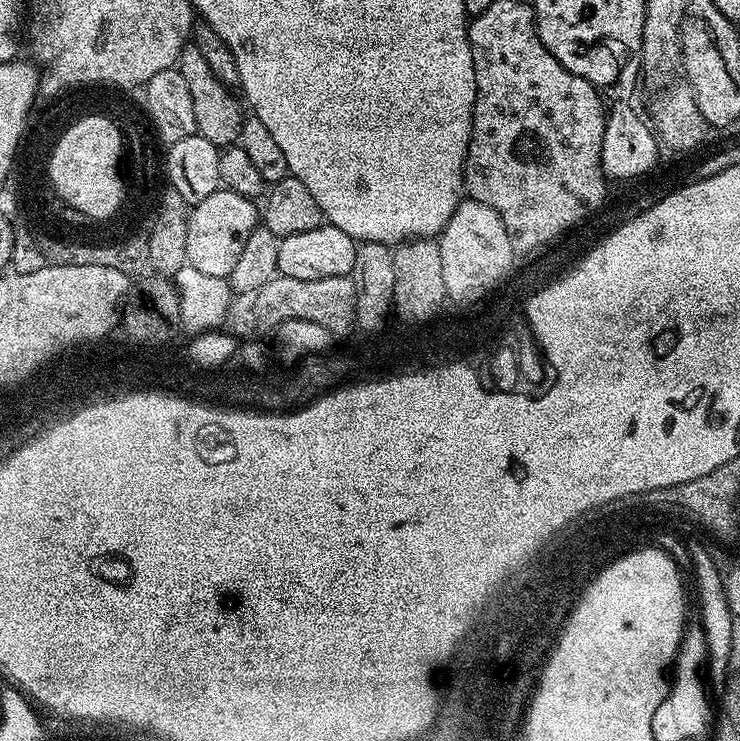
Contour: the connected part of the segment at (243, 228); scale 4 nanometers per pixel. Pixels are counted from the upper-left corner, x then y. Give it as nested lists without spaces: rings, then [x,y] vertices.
[[[221,190],[198,202],[188,213],[186,254],[191,271],[201,272],[204,278],[231,277],[246,238],[258,227],[258,208],[249,197]]]

